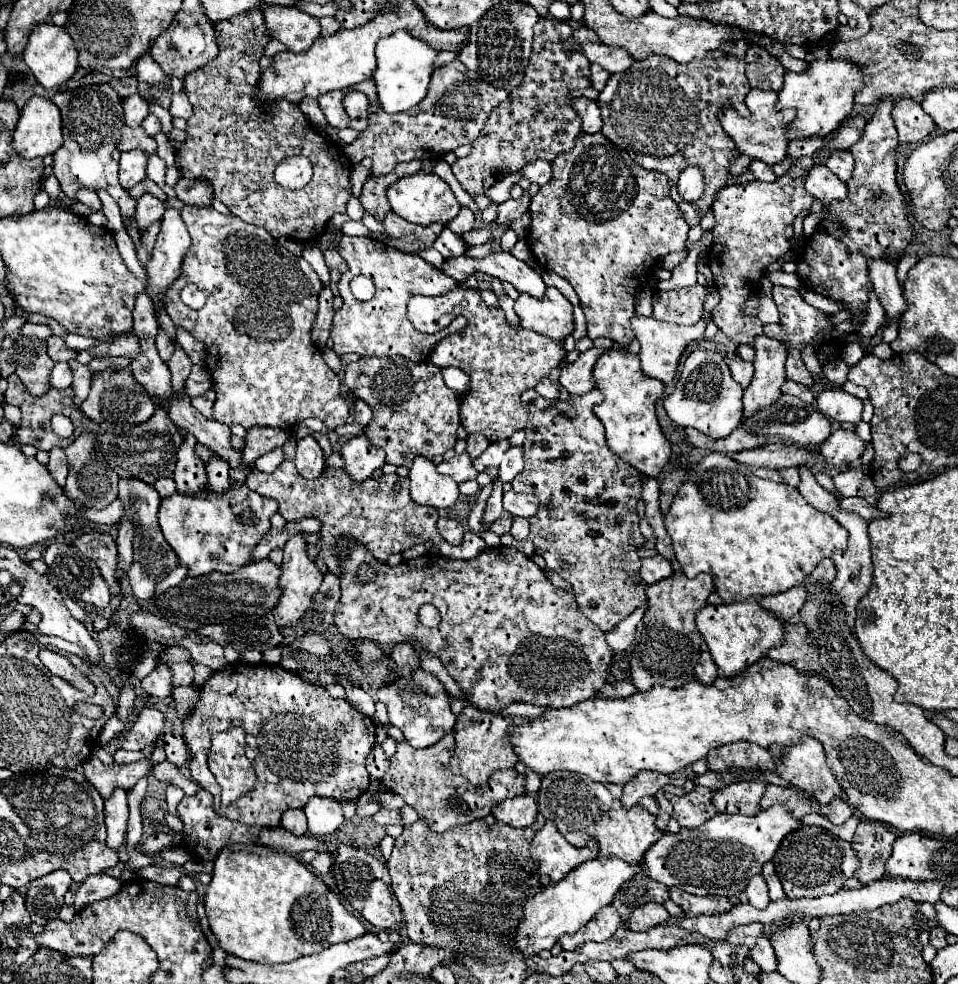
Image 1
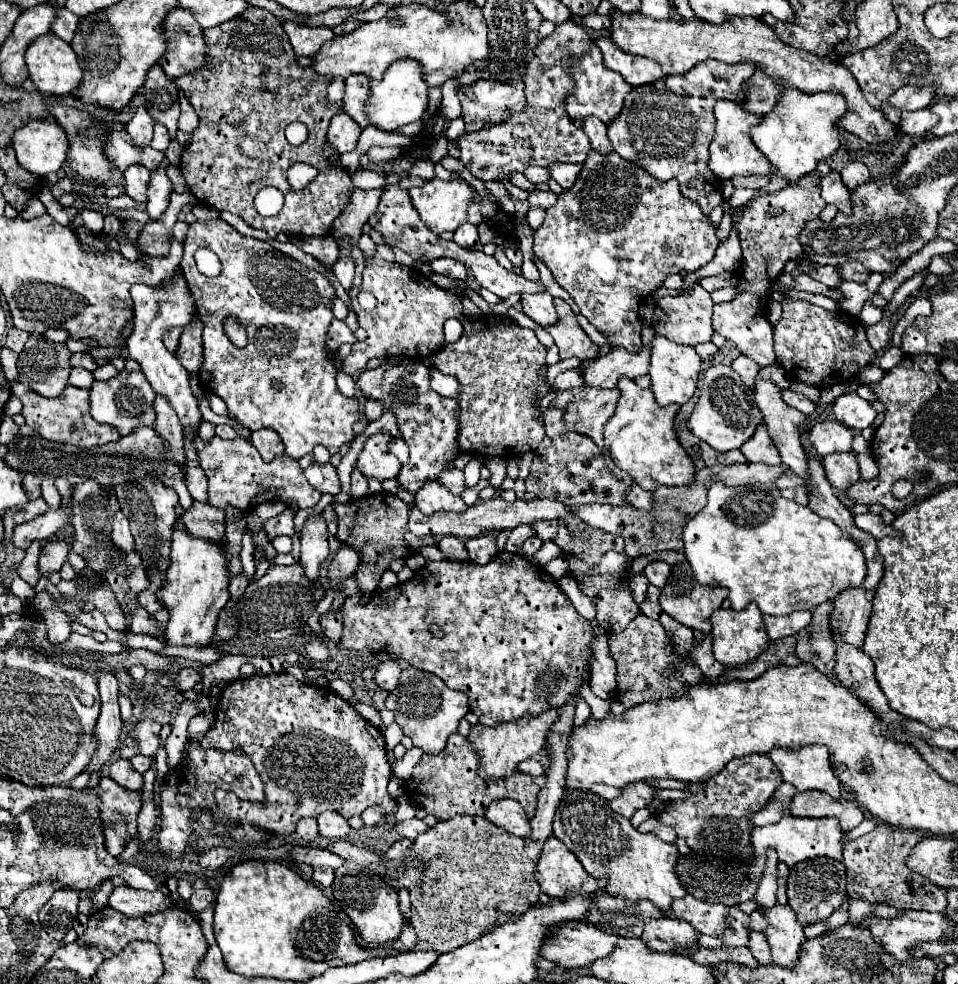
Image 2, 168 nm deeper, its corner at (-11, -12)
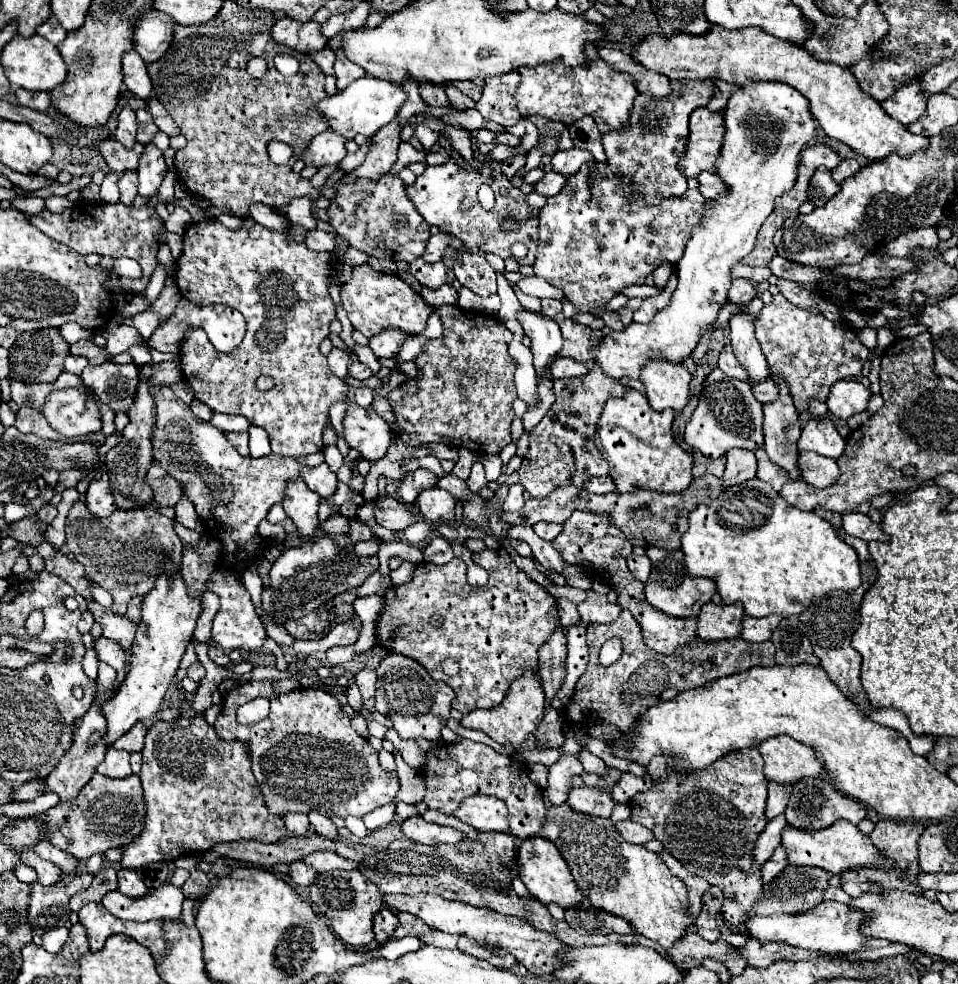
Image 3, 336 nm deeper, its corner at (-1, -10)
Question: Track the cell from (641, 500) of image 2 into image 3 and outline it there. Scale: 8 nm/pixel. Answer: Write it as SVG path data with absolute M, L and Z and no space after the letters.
M600 476L600 478L590 478L584 484L584 490L590 494L608 494L614 492L614 482L610 476Z

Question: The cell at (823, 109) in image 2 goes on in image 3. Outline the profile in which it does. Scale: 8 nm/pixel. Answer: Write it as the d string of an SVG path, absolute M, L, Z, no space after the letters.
M750 82L738 86L730 96L724 112L724 144L720 150L720 160L716 160L716 174L728 186L728 194L710 198L704 202L704 220L700 220L698 228L692 228L692 238L686 244L686 252L676 264L678 286L670 298L668 308L660 310L648 324L632 322L622 332L610 332L602 344L594 350L594 362L614 378L634 378L638 380L640 370L648 360L668 360L668 362L684 362L698 346L704 336L704 330L714 326L718 320L720 308L728 302L728 290L732 286L732 268L754 250L756 234L760 226L766 222L770 212L774 210L774 200L788 192L794 186L800 152L814 138L816 122L808 110L808 100L788 84L782 82Z

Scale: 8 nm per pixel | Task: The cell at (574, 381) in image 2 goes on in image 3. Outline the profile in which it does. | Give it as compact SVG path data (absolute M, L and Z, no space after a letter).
M556 358L552 364L552 376L556 378L572 378L572 376L582 376L588 372L586 364L580 364L572 358Z

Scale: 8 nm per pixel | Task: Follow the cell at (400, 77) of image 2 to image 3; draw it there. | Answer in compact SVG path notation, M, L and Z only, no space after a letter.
M364 76L352 82L348 88L338 90L334 96L320 100L316 112L320 112L320 116L326 118L328 126L334 132L338 132L348 140L352 140L356 134L372 138L382 126L386 126L396 116L396 110L404 104L404 100L406 100L406 92L402 90L402 86L374 76Z

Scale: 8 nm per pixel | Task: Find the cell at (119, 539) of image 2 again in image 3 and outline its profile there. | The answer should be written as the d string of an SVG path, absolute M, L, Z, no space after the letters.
M102 474L98 480L92 480L86 492L86 506L90 514L98 514L98 516L110 516L116 510L106 474Z

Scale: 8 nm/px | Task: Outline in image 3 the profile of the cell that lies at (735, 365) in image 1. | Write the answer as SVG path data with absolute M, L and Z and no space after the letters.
M726 344L718 356L718 368L726 372L726 376L734 376L738 380L746 380L748 382L748 372L744 372L744 368L740 368L734 352L732 352L732 346Z

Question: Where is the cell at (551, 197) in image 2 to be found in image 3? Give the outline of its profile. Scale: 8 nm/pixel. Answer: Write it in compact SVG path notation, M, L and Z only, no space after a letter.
M546 172L536 184L534 190L544 196L556 196L566 184L566 176L560 176L558 172Z

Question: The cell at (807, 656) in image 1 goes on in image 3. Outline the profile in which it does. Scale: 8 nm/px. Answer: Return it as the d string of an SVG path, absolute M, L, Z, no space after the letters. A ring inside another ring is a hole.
M628 610L620 612L620 618L616 618L612 624L588 624L586 638L590 646L590 662L588 670L580 676L574 694L570 702L566 704L566 718L574 725L589 724L589 721L610 722L620 732L628 732L632 724L636 722L636 716L640 712L646 712L652 704L660 702L660 694L666 688L676 690L692 690L700 688L708 682L714 682L724 676L732 676L738 672L744 672L752 666L772 666L774 662L774 644L760 642L760 644L748 644L740 638L732 640L720 640L720 642L704 642L700 638L692 638L684 648L678 648L676 654L664 656L658 652L652 652L642 640L642 632L638 622L632 618ZM608 638L622 638L624 652L620 660L616 660L610 666L602 666L598 660L598 652L602 644Z

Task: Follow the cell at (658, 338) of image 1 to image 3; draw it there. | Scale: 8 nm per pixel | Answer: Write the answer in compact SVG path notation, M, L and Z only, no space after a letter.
M650 360L640 372L640 380L646 386L646 398L656 412L682 410L688 404L688 384L692 374L684 364L672 364L666 360Z

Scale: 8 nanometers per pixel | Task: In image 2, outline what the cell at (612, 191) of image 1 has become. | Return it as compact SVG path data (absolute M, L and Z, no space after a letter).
M590 152L576 184L558 196L556 204L546 210L544 224L534 232L536 258L552 270L552 276L572 296L580 312L606 336L610 348L626 348L628 352L642 348L638 314L642 300L660 288L668 274L702 268L712 260L716 246L714 226L694 202L680 194L678 180L660 182L616 152Z

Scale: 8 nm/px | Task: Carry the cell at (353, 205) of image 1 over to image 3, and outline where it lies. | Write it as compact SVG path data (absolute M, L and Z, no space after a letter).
M348 248L346 252L344 252L344 264L350 264L350 266L358 266L358 264L366 264L366 258L368 258L368 254L364 254L364 252L356 252L356 248Z

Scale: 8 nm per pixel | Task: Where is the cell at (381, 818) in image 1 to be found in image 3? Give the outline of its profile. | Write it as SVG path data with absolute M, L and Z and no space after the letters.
M424 818L404 820L400 828L406 838L418 844L458 844L458 840L464 840L464 832L426 822Z

